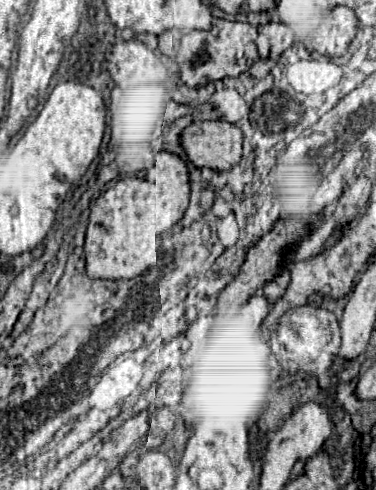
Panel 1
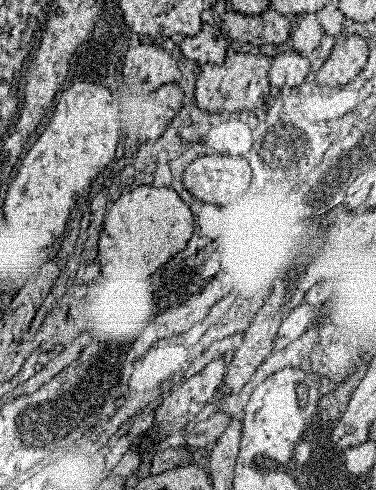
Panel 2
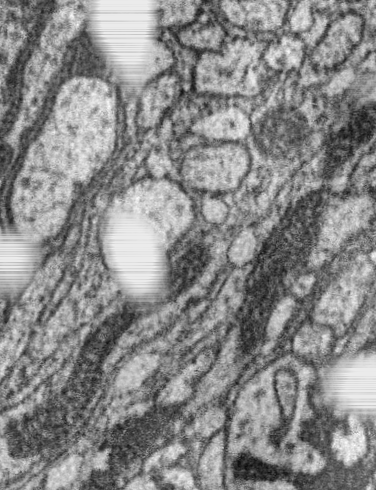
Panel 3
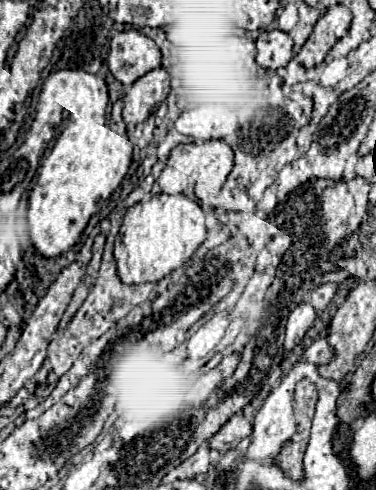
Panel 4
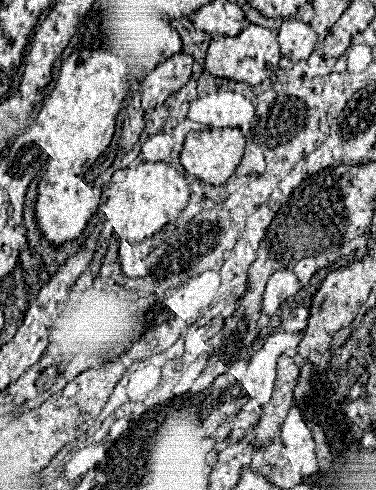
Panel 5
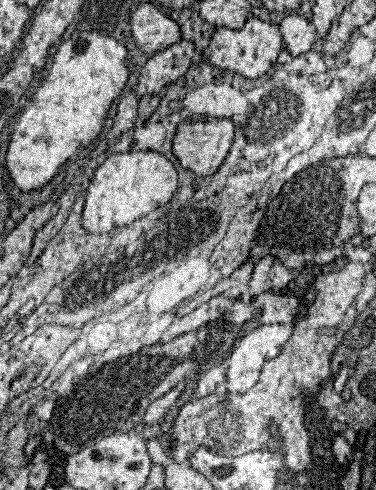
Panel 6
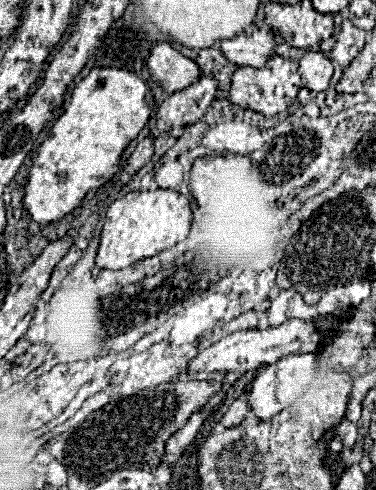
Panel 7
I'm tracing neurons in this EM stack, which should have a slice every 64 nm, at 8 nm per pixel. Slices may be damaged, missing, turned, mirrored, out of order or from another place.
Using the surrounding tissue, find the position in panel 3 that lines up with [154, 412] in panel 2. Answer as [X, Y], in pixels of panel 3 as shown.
[140, 415]

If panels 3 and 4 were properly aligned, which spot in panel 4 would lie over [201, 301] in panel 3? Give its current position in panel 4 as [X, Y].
[217, 315]

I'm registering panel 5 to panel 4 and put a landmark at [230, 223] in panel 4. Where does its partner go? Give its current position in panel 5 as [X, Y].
[215, 192]

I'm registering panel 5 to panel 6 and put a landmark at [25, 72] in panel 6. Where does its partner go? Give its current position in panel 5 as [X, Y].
[28, 93]

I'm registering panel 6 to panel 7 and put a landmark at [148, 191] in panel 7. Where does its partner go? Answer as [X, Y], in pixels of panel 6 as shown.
[130, 154]

